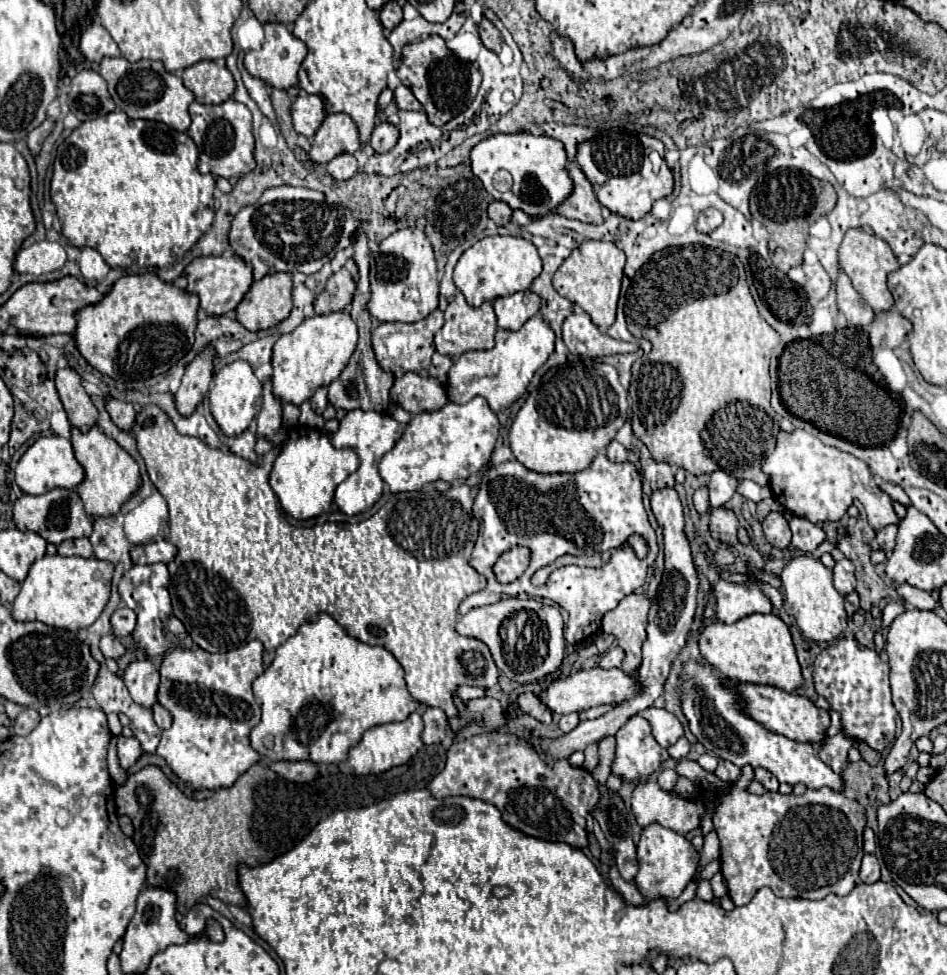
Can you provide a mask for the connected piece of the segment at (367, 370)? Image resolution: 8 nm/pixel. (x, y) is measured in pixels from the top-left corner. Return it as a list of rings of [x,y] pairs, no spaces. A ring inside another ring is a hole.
[[[363,225],[357,227],[357,237],[353,237],[353,261],[359,267],[359,281],[357,281],[357,291],[351,303],[351,317],[359,327],[359,343],[355,353],[351,355],[349,363],[345,365],[345,369],[341,371],[341,375],[329,385],[329,403],[335,409],[345,409],[345,411],[353,411],[353,409],[361,409],[361,411],[377,411],[377,413],[385,413],[391,397],[389,391],[393,387],[393,375],[385,373],[373,353],[371,347],[371,315],[367,311],[367,301],[371,297],[369,293],[369,259],[371,259],[371,249],[367,243],[367,233],[363,229]]]

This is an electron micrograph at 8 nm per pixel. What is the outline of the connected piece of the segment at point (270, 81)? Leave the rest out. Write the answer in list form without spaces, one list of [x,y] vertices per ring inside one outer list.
[[[265,23],[265,45],[257,51],[247,51],[245,67],[251,75],[259,77],[267,85],[277,87],[277,89],[289,89],[291,85],[297,83],[297,71],[299,71],[305,55],[307,55],[305,43],[295,39],[291,35],[291,31],[287,27],[283,27],[283,23]]]

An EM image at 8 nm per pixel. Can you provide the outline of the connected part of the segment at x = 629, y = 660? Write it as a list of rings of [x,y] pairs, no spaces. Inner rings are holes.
[[[631,593],[615,609],[605,613],[601,621],[601,631],[615,635],[619,647],[625,651],[621,669],[627,673],[635,673],[641,665],[641,643],[645,639],[649,605],[651,601],[643,593]]]

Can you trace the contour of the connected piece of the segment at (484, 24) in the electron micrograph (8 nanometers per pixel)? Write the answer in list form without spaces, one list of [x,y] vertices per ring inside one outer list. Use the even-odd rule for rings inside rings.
[[[483,17],[483,21],[479,23],[479,35],[481,35],[481,41],[483,41],[483,45],[485,45],[487,49],[491,49],[491,51],[495,51],[495,53],[501,51],[501,33],[499,33],[499,29],[497,29],[489,19],[485,19],[485,17]]]

